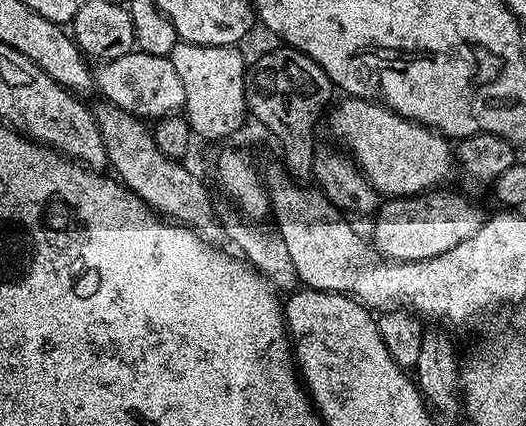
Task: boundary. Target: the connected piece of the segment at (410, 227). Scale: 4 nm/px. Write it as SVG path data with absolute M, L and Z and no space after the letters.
M428 191L417 197L393 197L384 200L374 214L375 226L370 240L380 257L388 261L424 261L445 255L469 235L477 235L485 220L473 202L459 193Z

